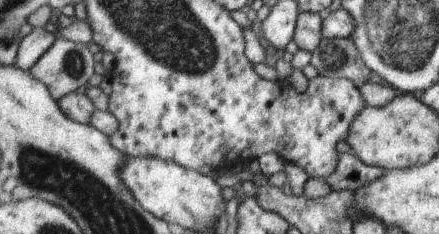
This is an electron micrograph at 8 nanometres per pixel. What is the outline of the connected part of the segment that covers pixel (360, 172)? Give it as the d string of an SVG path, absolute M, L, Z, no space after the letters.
M349 151L339 152L338 167L324 182L330 187L331 192L353 191L369 184L369 180L377 180L381 174L383 169L380 167L365 165Z

